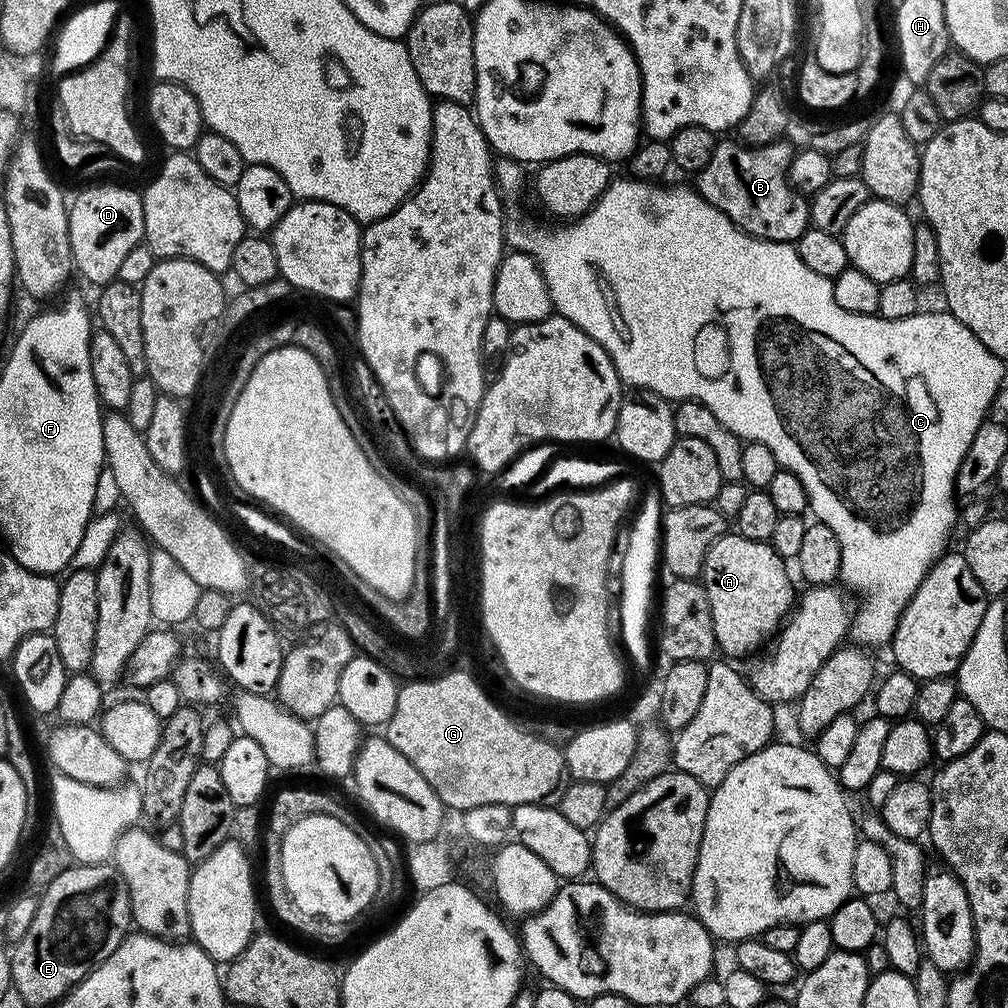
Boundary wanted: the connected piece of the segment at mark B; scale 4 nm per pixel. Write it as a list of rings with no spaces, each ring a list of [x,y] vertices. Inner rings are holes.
[[[781,138],[772,144],[758,144],[749,146],[735,139],[721,139],[714,150],[714,158],[706,162],[706,166],[695,177],[695,191],[706,202],[710,202],[719,212],[725,212],[732,223],[747,236],[754,236],[758,240],[773,240],[779,244],[792,244],[810,227],[812,210],[809,197],[797,192],[788,180],[790,162],[794,155],[794,148],[787,144],[787,139]]]

